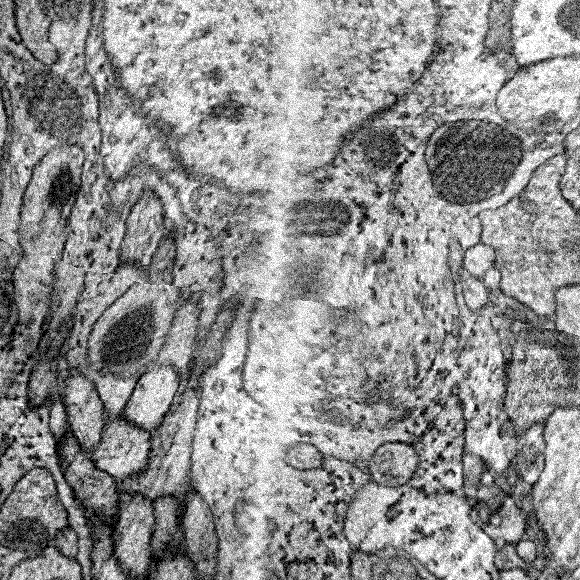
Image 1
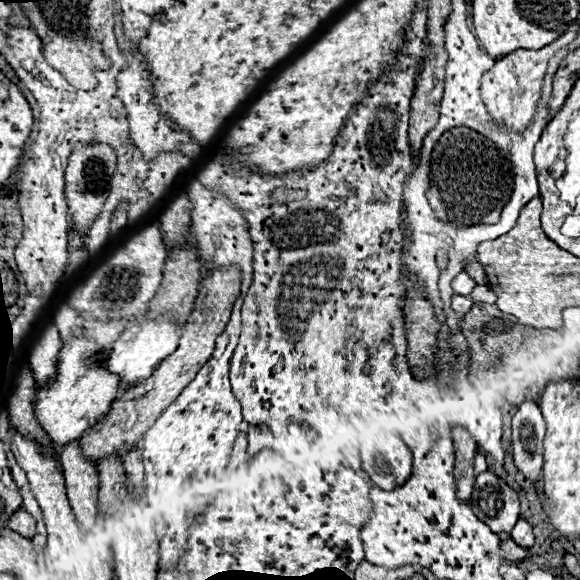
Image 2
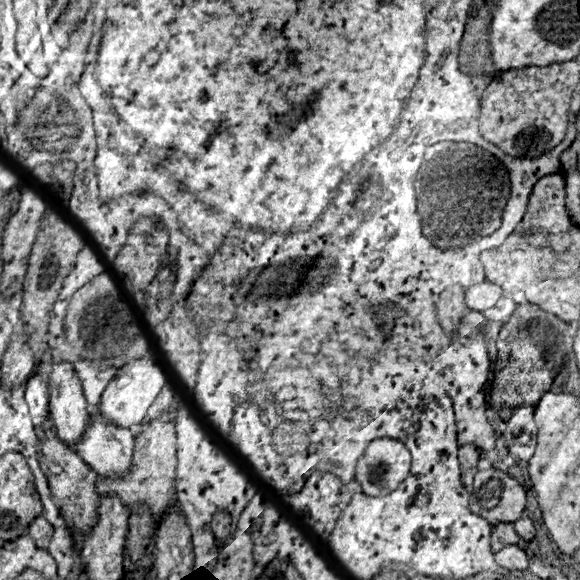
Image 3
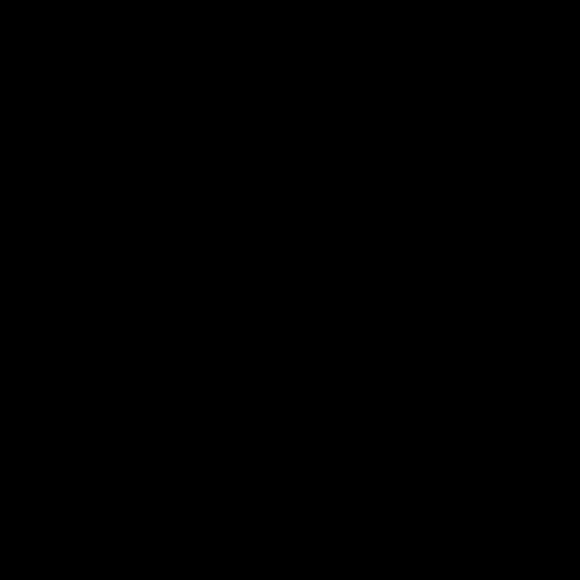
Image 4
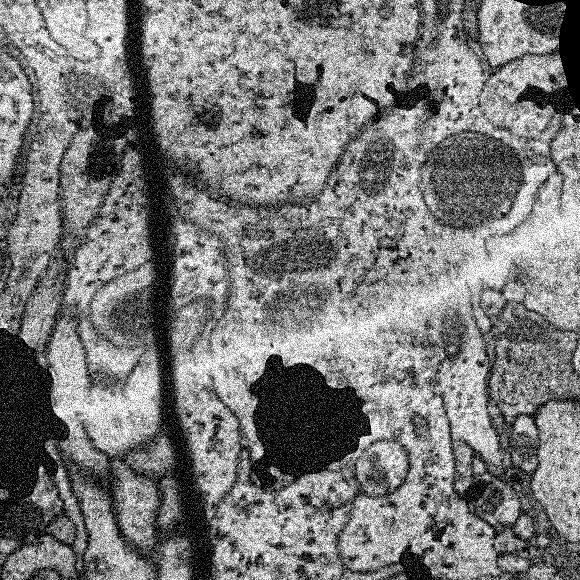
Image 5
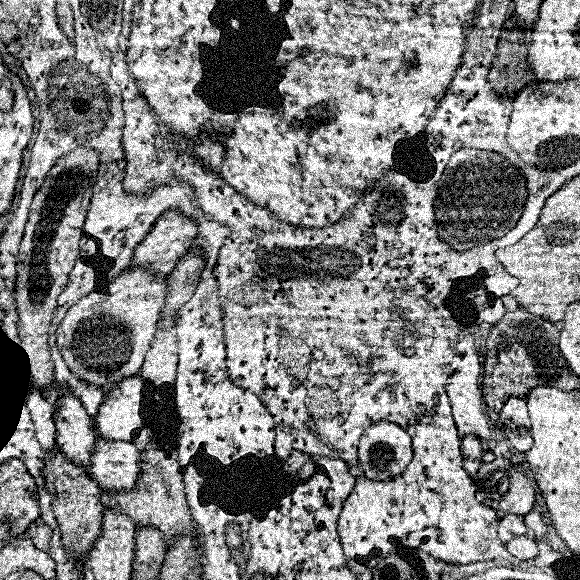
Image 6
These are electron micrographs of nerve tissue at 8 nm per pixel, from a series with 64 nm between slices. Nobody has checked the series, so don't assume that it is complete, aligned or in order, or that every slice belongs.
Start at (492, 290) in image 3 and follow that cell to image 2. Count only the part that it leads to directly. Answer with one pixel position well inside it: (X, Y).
(464, 285)

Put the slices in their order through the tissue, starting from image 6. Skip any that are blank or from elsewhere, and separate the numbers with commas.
6, 3, 1, 5, 2

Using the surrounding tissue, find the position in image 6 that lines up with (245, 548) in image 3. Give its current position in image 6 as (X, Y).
(229, 570)

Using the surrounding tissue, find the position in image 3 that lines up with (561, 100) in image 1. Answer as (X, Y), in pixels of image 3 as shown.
(543, 112)

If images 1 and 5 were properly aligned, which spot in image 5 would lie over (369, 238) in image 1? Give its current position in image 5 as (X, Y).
(355, 275)

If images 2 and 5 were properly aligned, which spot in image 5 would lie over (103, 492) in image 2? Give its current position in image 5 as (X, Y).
(162, 494)

